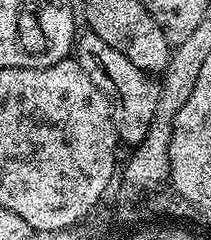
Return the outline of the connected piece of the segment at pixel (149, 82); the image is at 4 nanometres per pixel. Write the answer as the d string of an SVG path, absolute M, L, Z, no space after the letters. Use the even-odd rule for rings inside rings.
M85 30L77 38L74 58L82 65L82 69L86 69L86 73L90 73L90 81L94 81L94 85L98 85L98 89L102 89L110 101L117 140L121 144L128 143L127 145L140 143L142 137L146 137L146 129L150 129L150 121L158 105L160 89L157 80L149 72L138 69L138 65L126 61L118 49L110 49L110 45L106 45L102 37L93 31Z

